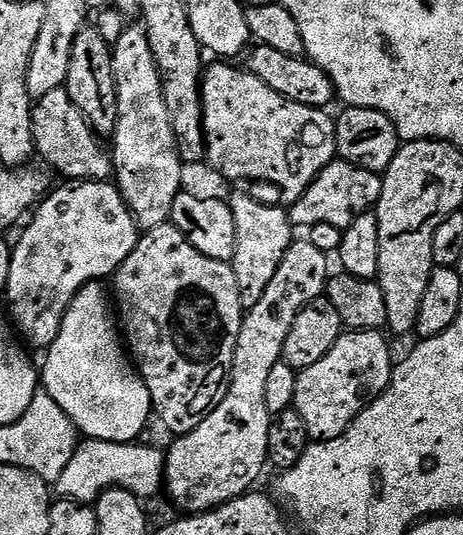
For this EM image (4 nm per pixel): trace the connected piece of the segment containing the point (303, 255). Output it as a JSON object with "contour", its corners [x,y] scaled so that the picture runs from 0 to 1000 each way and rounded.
{"contour":[[[663,450],[631,452],[618,480],[609,480],[609,495],[600,495],[600,510],[592,510],[575,548],[566,548],[566,563],[557,563],[557,570],[533,576],[523,615],[514,622],[501,707],[479,757],[471,757],[471,764],[462,764],[462,772],[454,772],[445,787],[428,794],[428,802],[374,819],[371,837],[361,837],[359,843],[354,860],[359,925],[363,918],[365,929],[397,953],[391,957],[458,955],[482,940],[505,936],[516,925],[538,923],[551,912],[544,908],[579,865],[583,794],[592,781],[575,764],[575,710],[592,692],[592,682],[600,682],[611,673],[618,634],[626,630],[626,615],[633,613],[644,585],[652,585],[657,574],[683,564],[706,546],[713,520],[708,484],[711,479],[695,465],[678,465],[678,458],[670,458]]]}

